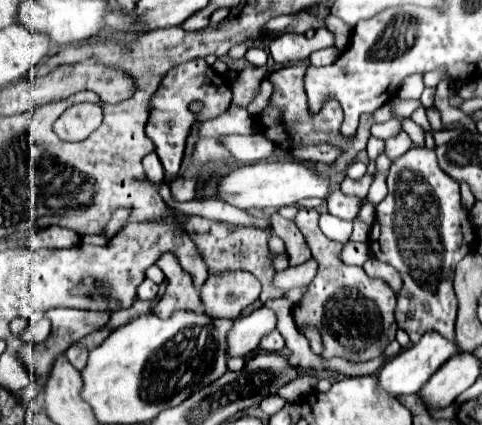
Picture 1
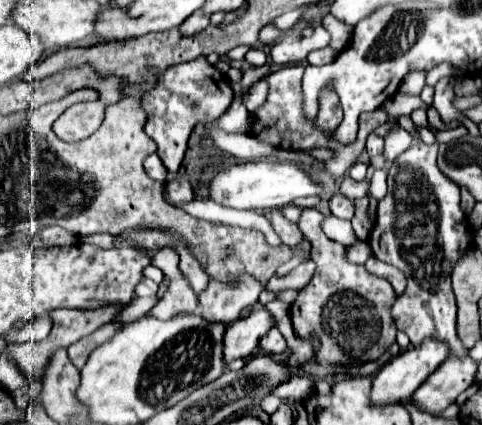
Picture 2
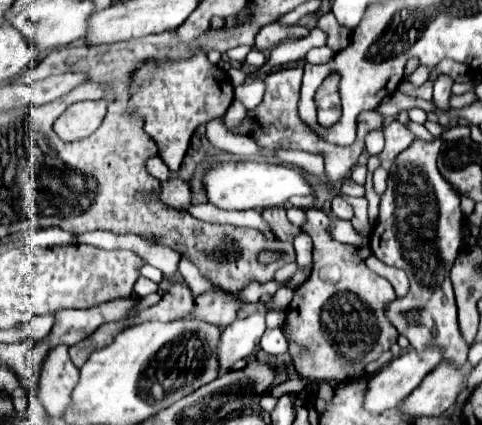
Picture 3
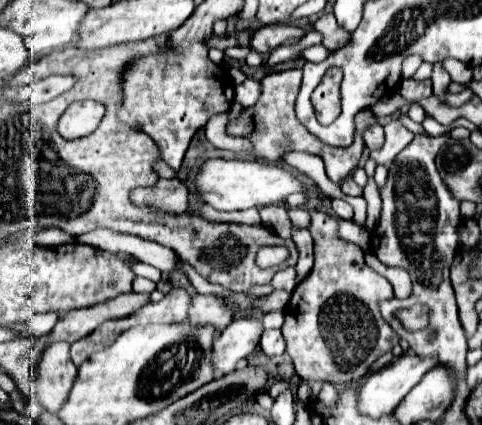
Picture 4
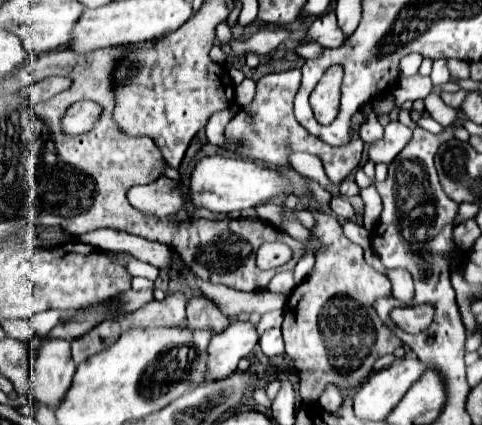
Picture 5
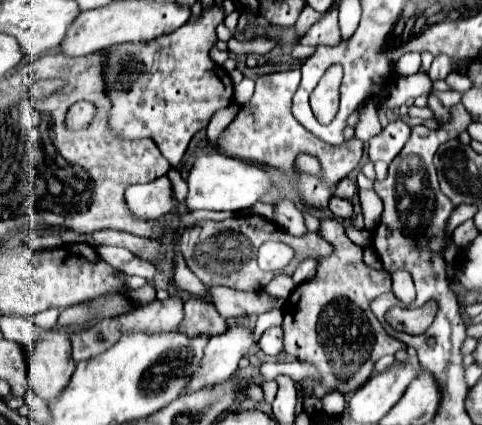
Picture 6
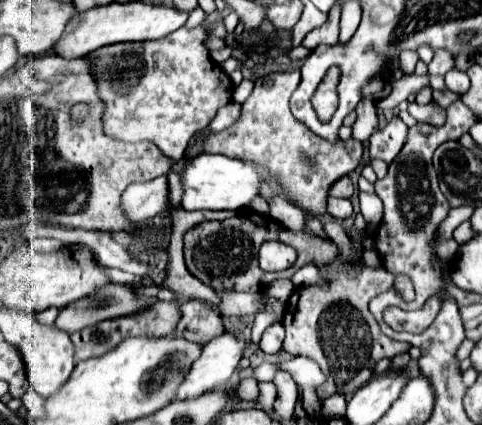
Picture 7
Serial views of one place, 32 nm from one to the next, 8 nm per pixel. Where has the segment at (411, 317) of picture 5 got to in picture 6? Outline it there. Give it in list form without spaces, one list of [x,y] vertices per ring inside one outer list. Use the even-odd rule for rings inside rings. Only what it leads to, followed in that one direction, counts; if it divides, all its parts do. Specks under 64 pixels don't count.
[[[426,302],[416,309],[394,307],[386,313],[386,321],[394,330],[402,330],[408,334],[422,334],[432,324],[434,316],[436,316],[436,304]]]

